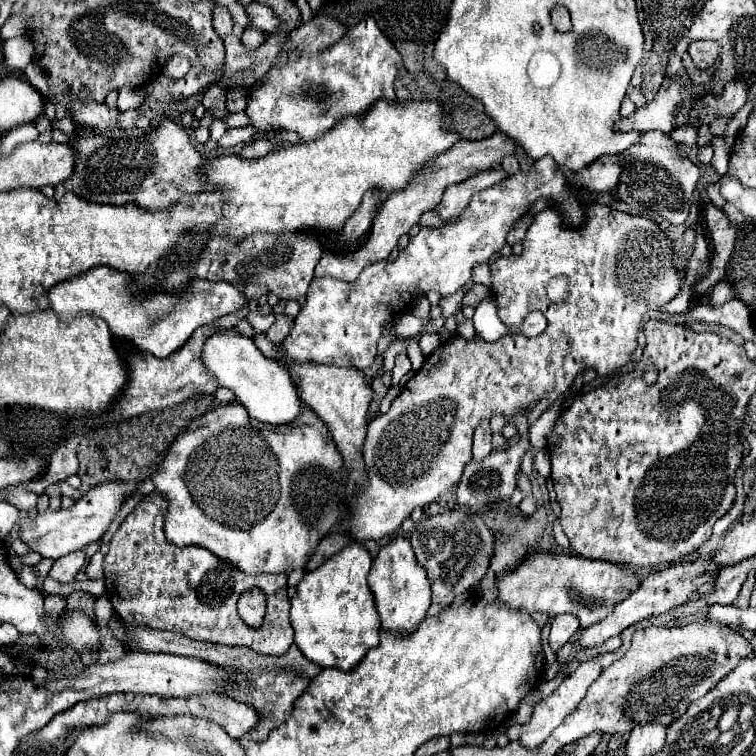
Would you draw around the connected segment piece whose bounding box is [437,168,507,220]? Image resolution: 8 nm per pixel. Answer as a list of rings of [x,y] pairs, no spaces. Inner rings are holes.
[[[491,168],[491,170],[485,170],[481,174],[475,174],[475,176],[467,178],[465,182],[449,186],[443,200],[441,200],[441,204],[437,206],[437,214],[443,220],[457,218],[467,208],[469,200],[477,192],[481,192],[481,190],[485,190],[485,188],[489,188],[489,186],[505,180],[505,178],[507,178],[507,174],[501,168]]]

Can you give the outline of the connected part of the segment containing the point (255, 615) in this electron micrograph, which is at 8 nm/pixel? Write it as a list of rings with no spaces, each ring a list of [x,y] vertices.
[[[257,588],[247,590],[237,604],[237,612],[241,616],[241,620],[249,626],[259,630],[263,624],[263,616],[265,616],[265,596],[263,592],[259,592]]]

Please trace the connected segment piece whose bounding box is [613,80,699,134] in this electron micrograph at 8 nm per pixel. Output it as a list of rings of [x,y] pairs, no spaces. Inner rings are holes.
[[[671,80],[669,88],[661,86],[661,90],[655,94],[655,98],[645,104],[643,108],[637,108],[635,114],[631,114],[629,118],[623,118],[615,124],[615,132],[651,132],[651,130],[659,130],[663,134],[669,134],[673,130],[673,118],[681,106],[681,102],[685,98],[697,96],[699,88],[695,84],[691,84],[689,88],[681,86],[679,82]]]

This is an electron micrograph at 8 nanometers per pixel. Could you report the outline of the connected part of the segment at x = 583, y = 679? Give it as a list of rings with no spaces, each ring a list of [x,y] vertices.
[[[589,658],[589,660],[581,662],[579,668],[577,668],[575,672],[571,672],[571,674],[563,680],[563,684],[561,684],[549,698],[541,700],[541,702],[535,706],[533,716],[531,716],[529,722],[525,722],[523,728],[521,728],[521,734],[519,734],[521,746],[523,746],[523,748],[531,748],[531,750],[539,748],[539,746],[549,738],[549,734],[563,722],[563,718],[565,718],[567,714],[571,714],[571,712],[577,708],[577,704],[583,700],[583,696],[585,696],[589,684],[595,682],[595,680],[601,676],[601,672],[603,672],[603,666],[599,664],[597,658]]]

